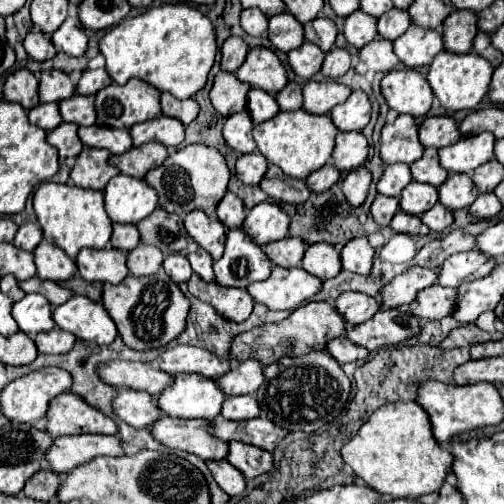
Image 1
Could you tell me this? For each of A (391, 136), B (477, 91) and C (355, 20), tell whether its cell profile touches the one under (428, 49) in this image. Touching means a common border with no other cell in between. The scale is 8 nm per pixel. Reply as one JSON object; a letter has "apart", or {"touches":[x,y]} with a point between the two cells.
{"A":"apart","B":{"touches":[436,55]},"C":"apart"}

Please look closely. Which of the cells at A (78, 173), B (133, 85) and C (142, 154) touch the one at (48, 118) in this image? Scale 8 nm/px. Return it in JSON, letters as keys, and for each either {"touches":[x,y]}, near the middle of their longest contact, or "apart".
{"A":"apart","B":"apart","C":"apart"}

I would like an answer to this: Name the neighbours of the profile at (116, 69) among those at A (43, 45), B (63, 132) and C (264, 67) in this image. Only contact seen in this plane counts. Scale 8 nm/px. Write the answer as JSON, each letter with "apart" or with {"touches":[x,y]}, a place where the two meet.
{"A":"apart","B":"apart","C":"apart"}

